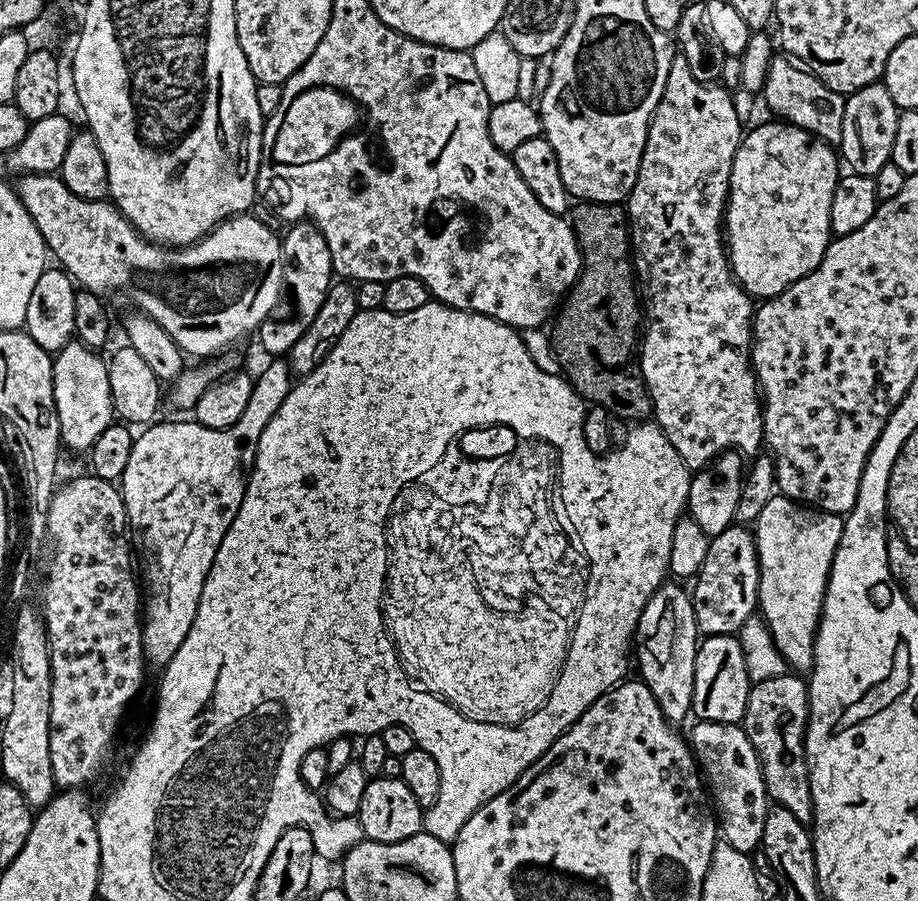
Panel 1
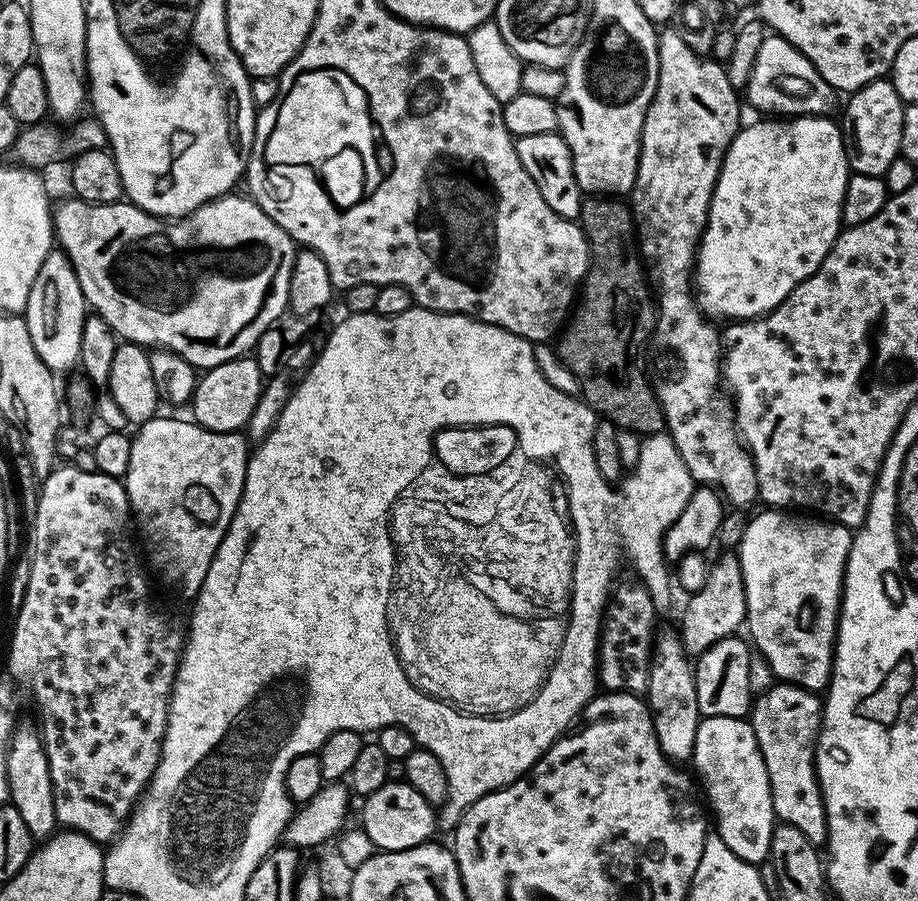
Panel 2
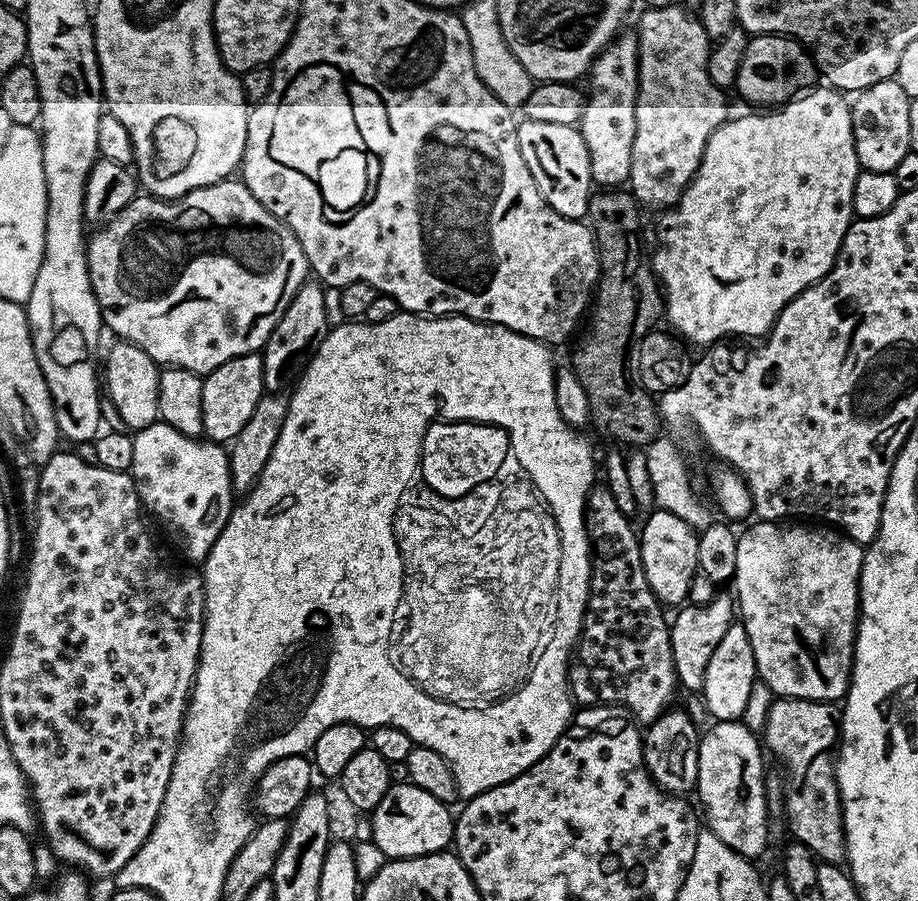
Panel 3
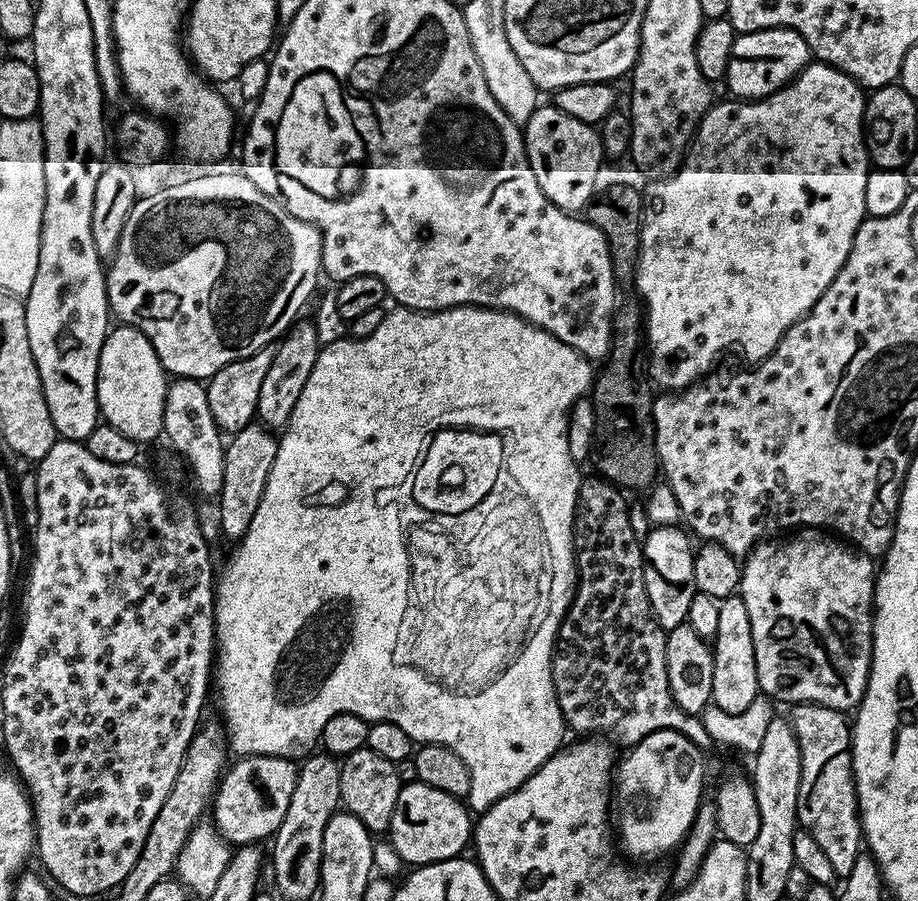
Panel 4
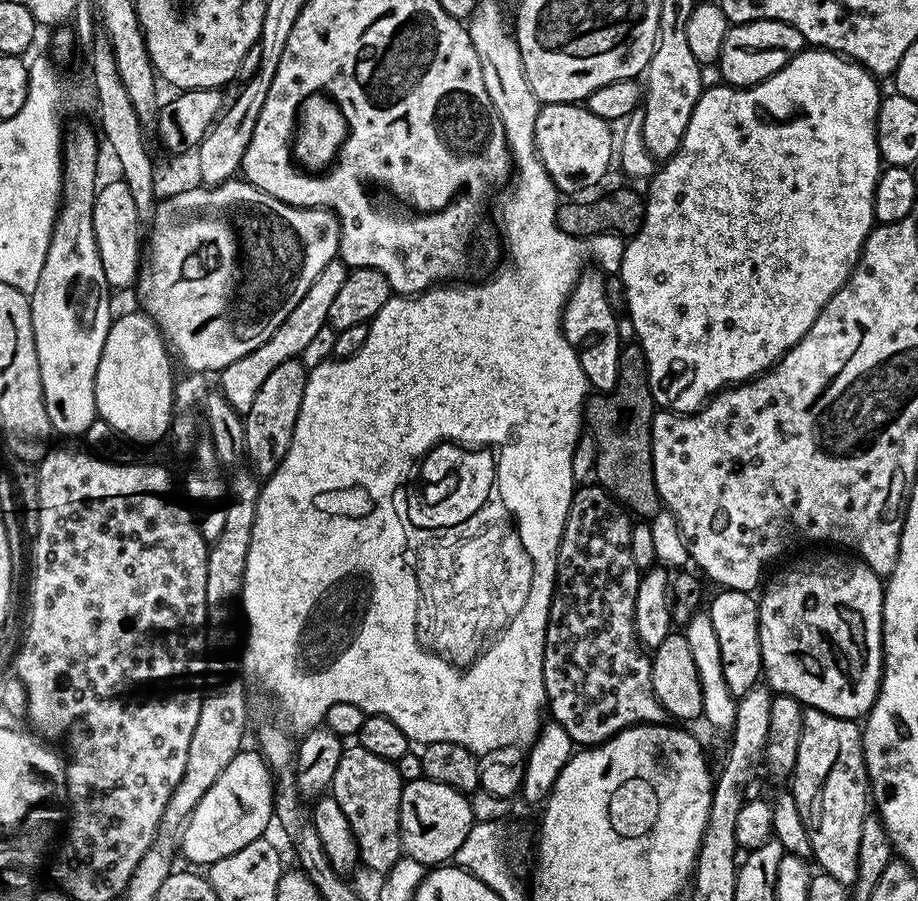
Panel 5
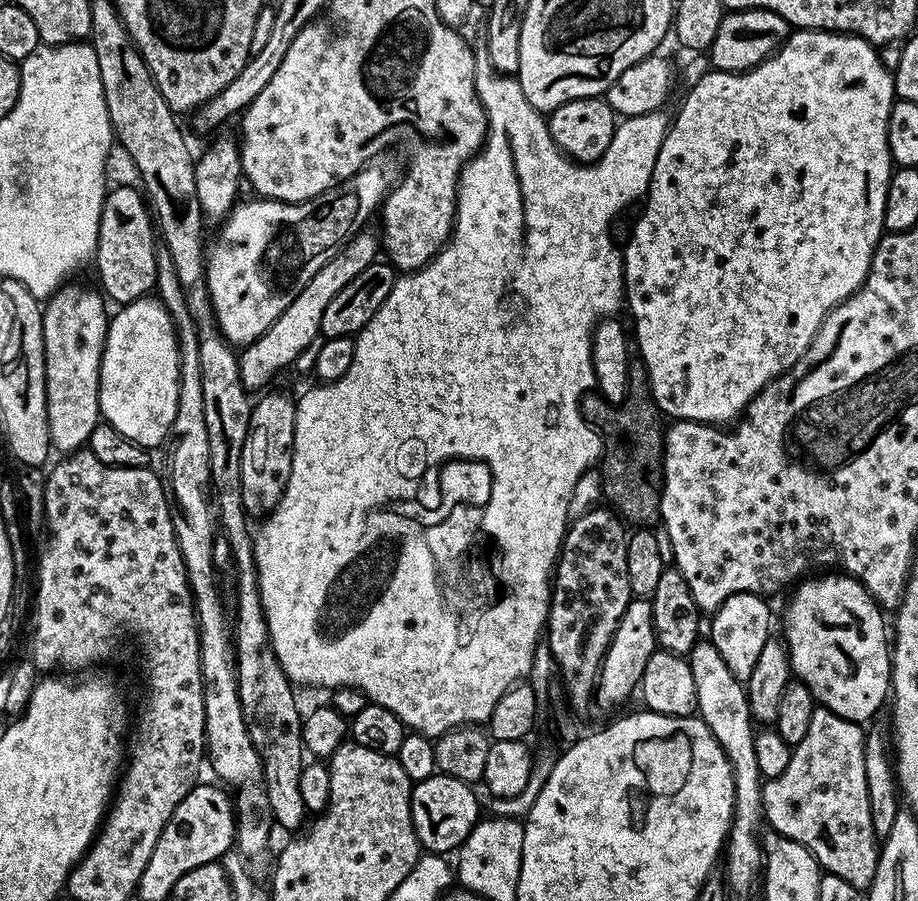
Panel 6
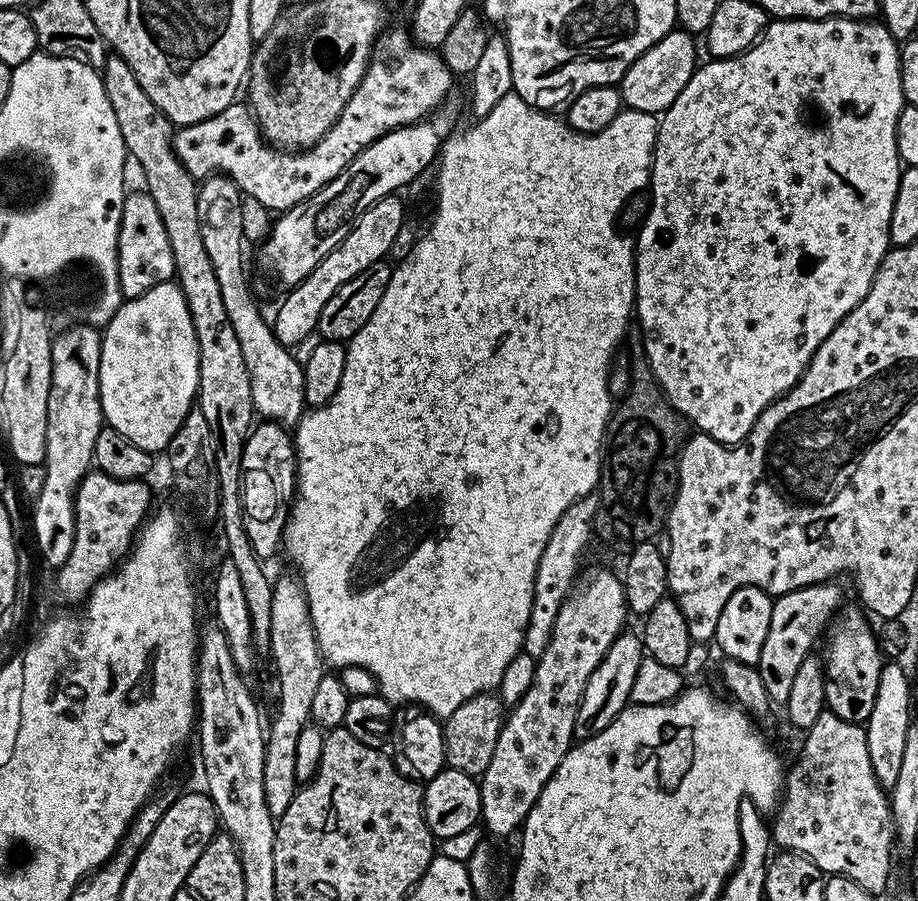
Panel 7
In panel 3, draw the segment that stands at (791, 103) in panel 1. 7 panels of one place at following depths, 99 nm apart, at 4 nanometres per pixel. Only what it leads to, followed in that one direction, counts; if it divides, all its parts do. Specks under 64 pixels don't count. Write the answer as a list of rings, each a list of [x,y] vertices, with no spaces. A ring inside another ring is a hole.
[[[756,34],[746,46],[742,66],[738,70],[735,91],[752,106],[779,106],[813,87],[818,69],[812,62],[807,48],[799,40],[775,34]]]

